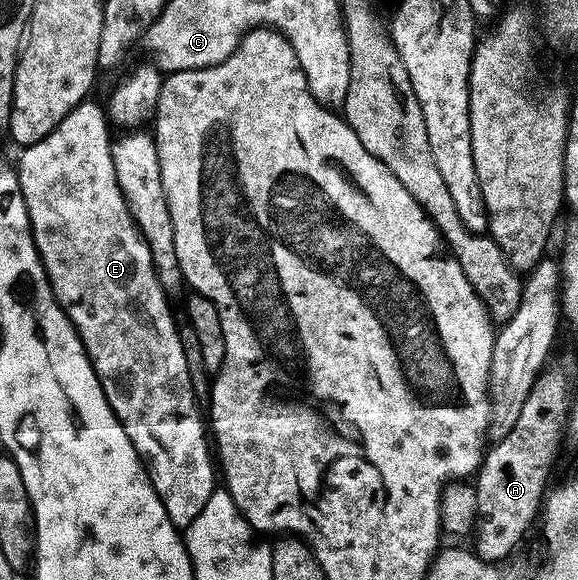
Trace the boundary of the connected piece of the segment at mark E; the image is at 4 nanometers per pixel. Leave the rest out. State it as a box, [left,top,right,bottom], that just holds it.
[16,102,216,529]

